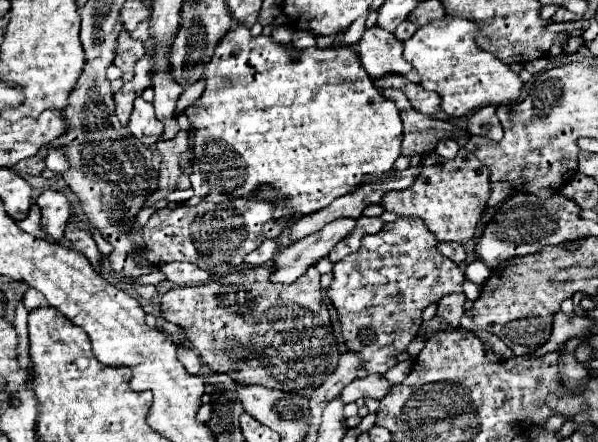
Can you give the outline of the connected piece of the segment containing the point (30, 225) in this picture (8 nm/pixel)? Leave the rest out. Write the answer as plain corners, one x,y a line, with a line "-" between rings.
32,204
29,210
29,215
23,219
23,221
19,221
17,225
23,229
23,231
27,231
27,233
31,233
31,235
39,238
51,239
49,235
44,234
43,229
40,228
40,220
41,220
41,211
37,209
37,204

